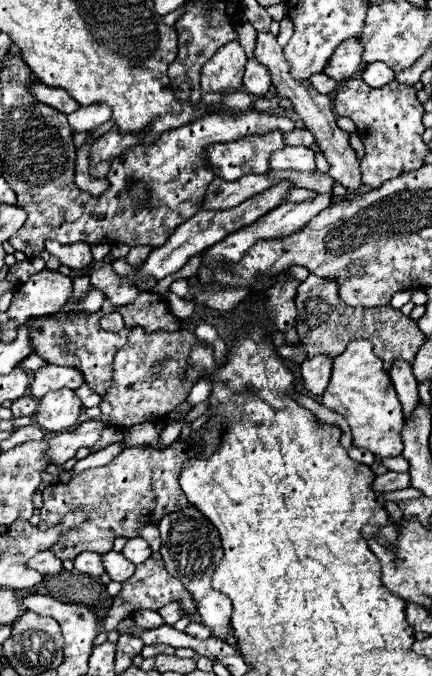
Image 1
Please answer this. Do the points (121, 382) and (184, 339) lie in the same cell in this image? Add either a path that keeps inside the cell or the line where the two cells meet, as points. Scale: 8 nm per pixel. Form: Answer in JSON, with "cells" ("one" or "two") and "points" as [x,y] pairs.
{"cells":"one","points":[[129,376]]}

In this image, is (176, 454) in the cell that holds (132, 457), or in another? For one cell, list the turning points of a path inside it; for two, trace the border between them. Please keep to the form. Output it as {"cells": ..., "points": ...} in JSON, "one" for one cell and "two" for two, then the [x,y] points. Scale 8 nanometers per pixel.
{"cells":"one","points":[[132,459]]}

